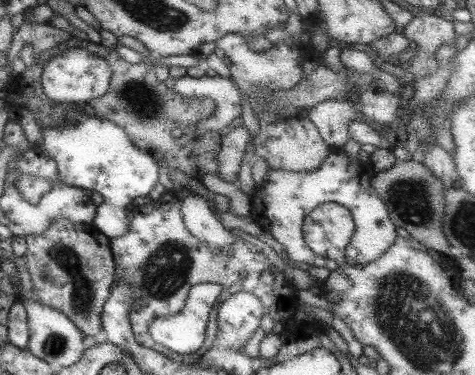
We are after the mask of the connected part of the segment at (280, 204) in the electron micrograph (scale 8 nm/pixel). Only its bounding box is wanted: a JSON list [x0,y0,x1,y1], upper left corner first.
[249,146,397,271]

